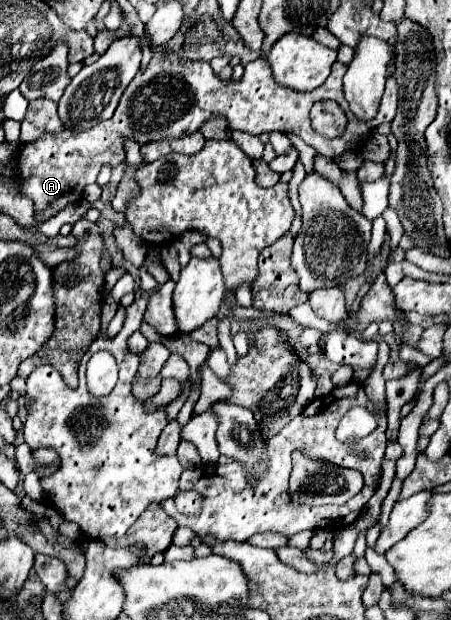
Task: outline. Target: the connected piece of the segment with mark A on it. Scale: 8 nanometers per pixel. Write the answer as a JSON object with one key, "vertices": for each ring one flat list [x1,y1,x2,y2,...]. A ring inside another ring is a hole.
{"vertices":[[153,57,147,71,139,71,137,77,129,83,125,89,117,111,109,121,101,121,101,125,95,125,93,129,85,129,79,133,69,133,69,129,57,133,57,135,43,135,37,141,23,145,17,153,19,171,21,171,21,191,23,195,31,197,35,201,35,213,39,221,47,221,57,211,61,211,69,203,77,203,83,197,83,189,87,183,93,183,101,165,115,167,125,159,123,143,119,139,133,137,137,143,155,141,161,137,181,137,187,133,193,133,199,129,203,121,207,121,211,115,223,115,229,121,229,129,239,129,251,135,259,135,263,131,281,131,281,133,293,133,301,137,307,145,311,145,319,155,327,159,335,159,341,153,347,153,347,143,353,135,367,135,375,127,379,127,383,121,393,121,397,105,399,105,399,93,395,77,387,77,387,87,377,111,377,117,373,121,359,121,353,113,345,97,343,97,343,75,347,67,339,61,333,63,331,75,327,81,309,91,309,93,297,93,295,89,285,89,285,85,277,85,267,59,257,59,253,63,247,63,245,75,241,81,221,83,209,63,205,61,181,61,177,57],[333,99,341,105,345,111,349,123,341,137,327,139,321,135,315,135,315,131,309,127,309,107,315,101]]}

